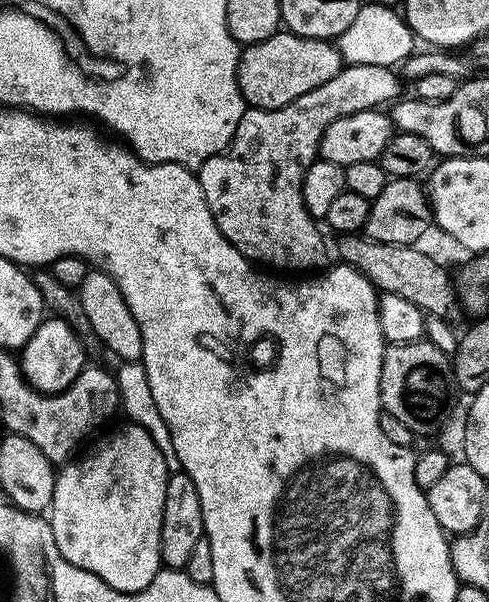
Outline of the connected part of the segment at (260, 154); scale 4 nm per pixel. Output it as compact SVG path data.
M347 64L337 72L337 76L333 76L333 80L325 80L325 84L313 88L313 92L305 92L305 96L297 96L297 100L281 108L276 110L244 109L231 145L222 154L214 154L213 157L206 158L197 170L205 204L220 232L245 257L250 258L252 263L260 267L270 268L275 272L318 271L324 265L323 234L315 227L318 226L316 219L311 217L311 213L303 203L303 171L309 160L316 157L321 136L325 128L333 124L333 120L341 116L353 116L353 112L377 110L394 103L401 94L399 82L401 83L400 75L390 66Z

